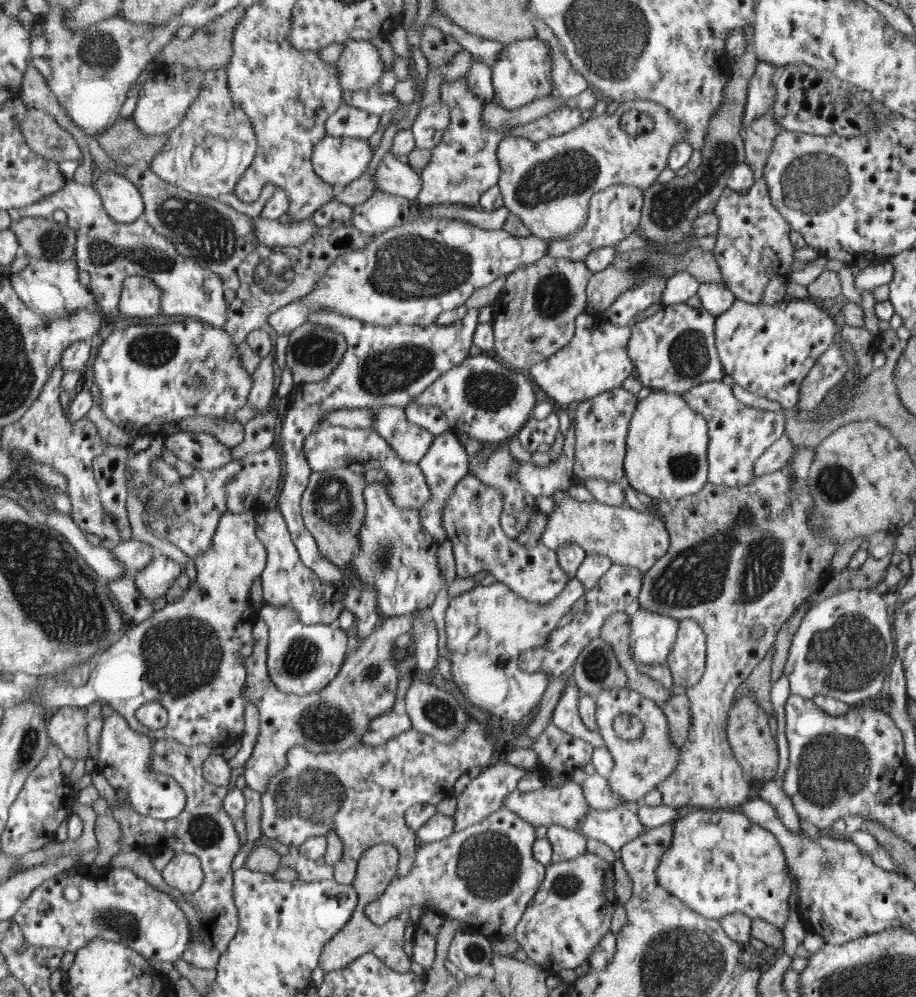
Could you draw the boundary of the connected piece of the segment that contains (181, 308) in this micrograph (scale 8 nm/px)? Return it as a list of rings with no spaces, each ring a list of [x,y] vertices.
[[[66,181],[62,189],[26,207],[8,210],[11,221],[24,217],[52,217],[54,210],[64,210],[67,224],[77,232],[77,264],[90,274],[90,292],[97,298],[103,314],[118,313],[125,279],[144,276],[162,288],[162,312],[166,316],[198,319],[214,328],[224,329],[229,320],[229,304],[224,299],[222,277],[205,269],[190,257],[182,256],[169,240],[144,218],[133,223],[119,223],[109,216],[94,185]]]

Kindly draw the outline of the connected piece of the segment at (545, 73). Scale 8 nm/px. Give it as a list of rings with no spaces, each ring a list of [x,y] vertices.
[[[532,37],[526,40],[517,40],[506,47],[502,47],[498,61],[492,65],[493,88],[496,90],[496,100],[500,107],[506,110],[516,110],[533,100],[548,97],[553,91],[553,68],[550,59],[550,47]]]

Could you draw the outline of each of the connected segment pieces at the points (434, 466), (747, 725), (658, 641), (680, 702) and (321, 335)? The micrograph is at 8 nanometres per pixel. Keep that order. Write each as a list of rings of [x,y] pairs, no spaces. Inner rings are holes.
[[[447,431],[440,434],[433,441],[433,446],[430,447],[425,458],[420,459],[417,464],[424,474],[426,482],[431,491],[430,501],[422,508],[418,509],[421,513],[422,527],[426,529],[439,543],[446,539],[445,521],[442,520],[442,511],[444,511],[445,504],[448,503],[449,496],[456,491],[458,483],[470,474],[470,458],[464,446],[457,440],[456,436]]]
[[[744,695],[734,700],[733,708],[729,712],[729,744],[746,774],[755,780],[757,778],[770,778],[770,780],[777,778],[776,766],[781,764],[780,750],[776,750],[776,742],[774,742],[770,727],[768,726],[768,713],[758,705],[758,701],[754,701],[751,696]]]
[[[638,606],[630,615],[630,655],[638,668],[669,662],[677,641],[678,622]]]
[[[672,694],[660,706],[665,710],[665,714],[669,718],[674,744],[681,747],[686,741],[686,737],[688,737],[688,729],[690,729],[690,721],[692,721],[688,696],[686,694]]]
[[[302,324],[289,334],[286,347],[286,365],[294,377],[294,385],[314,383],[327,378],[341,363],[346,353],[346,337],[336,333],[326,325]]]

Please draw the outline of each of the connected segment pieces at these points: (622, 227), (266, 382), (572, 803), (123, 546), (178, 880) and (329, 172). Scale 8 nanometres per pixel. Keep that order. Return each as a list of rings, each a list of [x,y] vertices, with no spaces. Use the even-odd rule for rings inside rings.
[[[613,184],[604,191],[597,192],[589,203],[589,220],[582,230],[576,231],[576,235],[570,235],[566,239],[548,241],[549,255],[554,258],[582,262],[598,248],[618,245],[641,224],[644,208],[642,194],[644,192],[641,188],[630,184]]]
[[[274,352],[264,357],[258,369],[252,374],[253,389],[249,393],[249,406],[258,410],[258,414],[265,412],[273,402],[274,393]]]
[[[569,780],[562,786],[547,788],[546,786],[532,792],[514,789],[506,799],[504,806],[523,817],[530,824],[535,826],[552,826],[552,824],[562,825],[564,828],[573,829],[579,834],[578,827],[582,824],[582,819],[586,818],[586,813],[590,811],[589,802],[585,798],[584,789],[574,780]]]
[[[130,538],[129,540],[121,541],[116,548],[112,548],[110,553],[124,563],[127,576],[134,577],[137,571],[146,568],[152,563],[155,556],[159,554],[156,548],[153,548],[148,543]]]
[[[178,853],[161,872],[164,882],[186,896],[195,896],[204,884],[204,868],[198,856],[191,853]]]
[[[325,135],[314,147],[313,169],[322,180],[339,189],[369,170],[375,151],[368,140]]]

